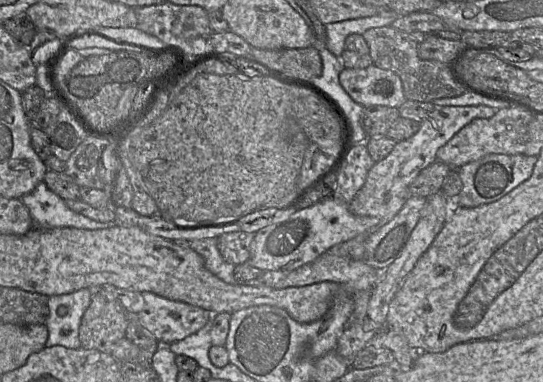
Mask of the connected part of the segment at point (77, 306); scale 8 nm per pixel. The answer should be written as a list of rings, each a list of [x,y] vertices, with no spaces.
[[[83,288],[72,293],[48,297],[49,313],[45,321],[48,338],[45,347],[55,345],[69,349],[81,346],[79,327],[88,309],[94,289]]]

